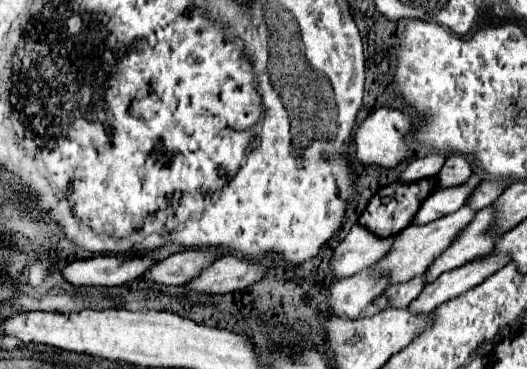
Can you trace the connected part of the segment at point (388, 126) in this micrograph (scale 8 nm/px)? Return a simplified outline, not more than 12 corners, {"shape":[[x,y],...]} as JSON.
{"shape":[[377,109],[355,133],[357,159],[395,167],[409,119]]}

